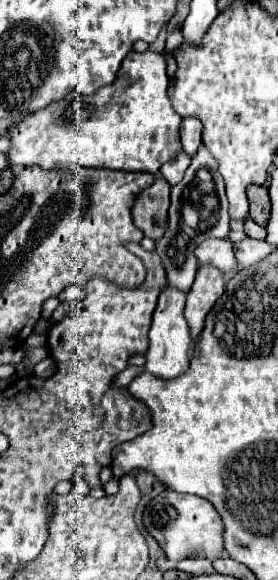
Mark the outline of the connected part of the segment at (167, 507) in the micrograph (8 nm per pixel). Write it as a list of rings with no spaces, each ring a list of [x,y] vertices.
[[[172,489],[164,491],[146,505],[142,523],[144,523],[146,531],[158,541],[158,545],[162,547],[162,551],[166,553],[166,557],[170,561],[180,561],[180,559],[186,559],[196,553],[208,557],[210,561],[224,555],[222,519],[214,511],[214,507],[198,495],[176,493]]]

